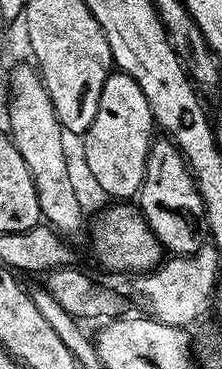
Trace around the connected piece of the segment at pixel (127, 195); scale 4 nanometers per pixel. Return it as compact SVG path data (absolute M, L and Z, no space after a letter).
M115 70L108 81L104 81L96 117L82 140L84 157L107 197L114 201L130 201L142 190L150 144L155 138L156 124L148 97L144 97L140 85L136 85L132 77Z

